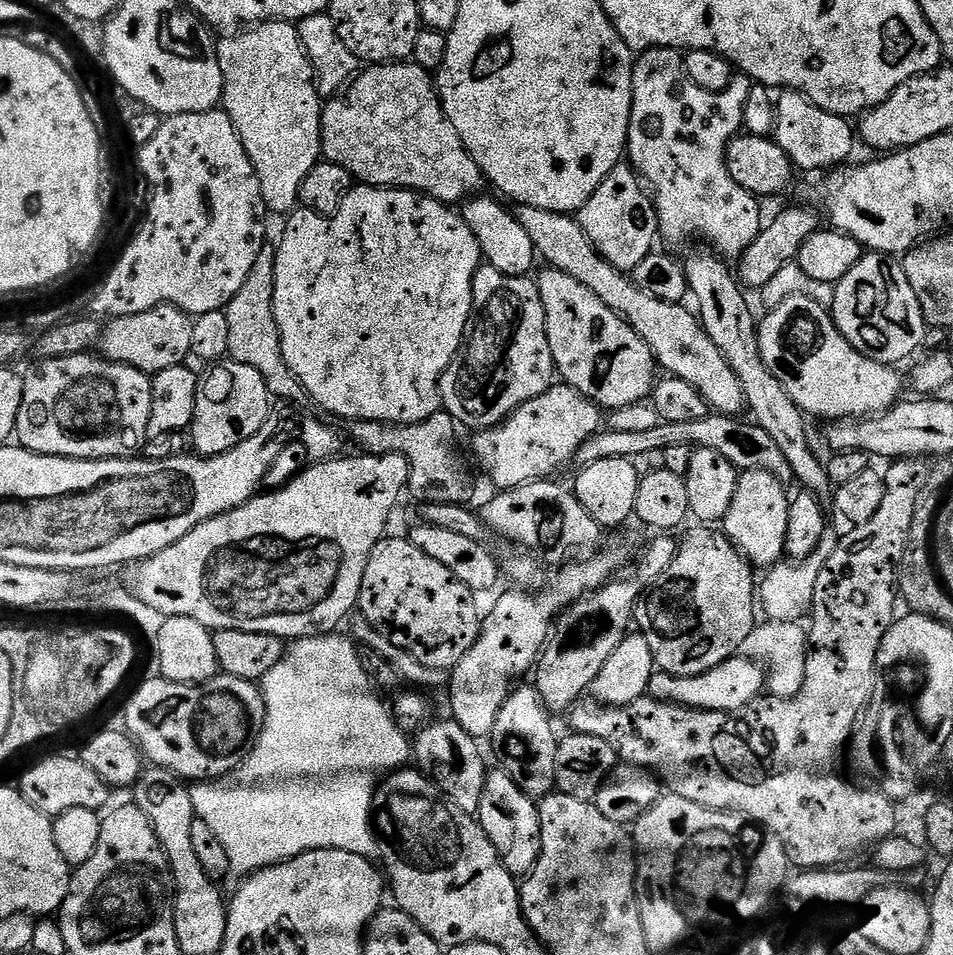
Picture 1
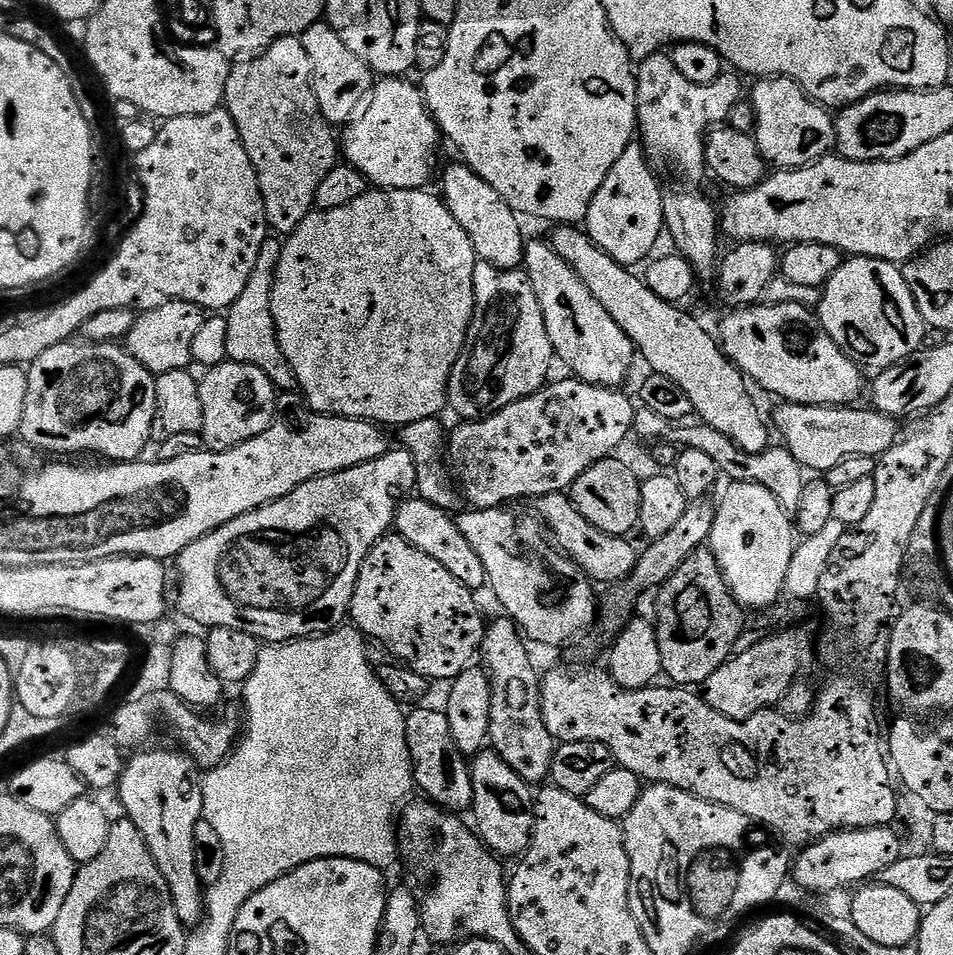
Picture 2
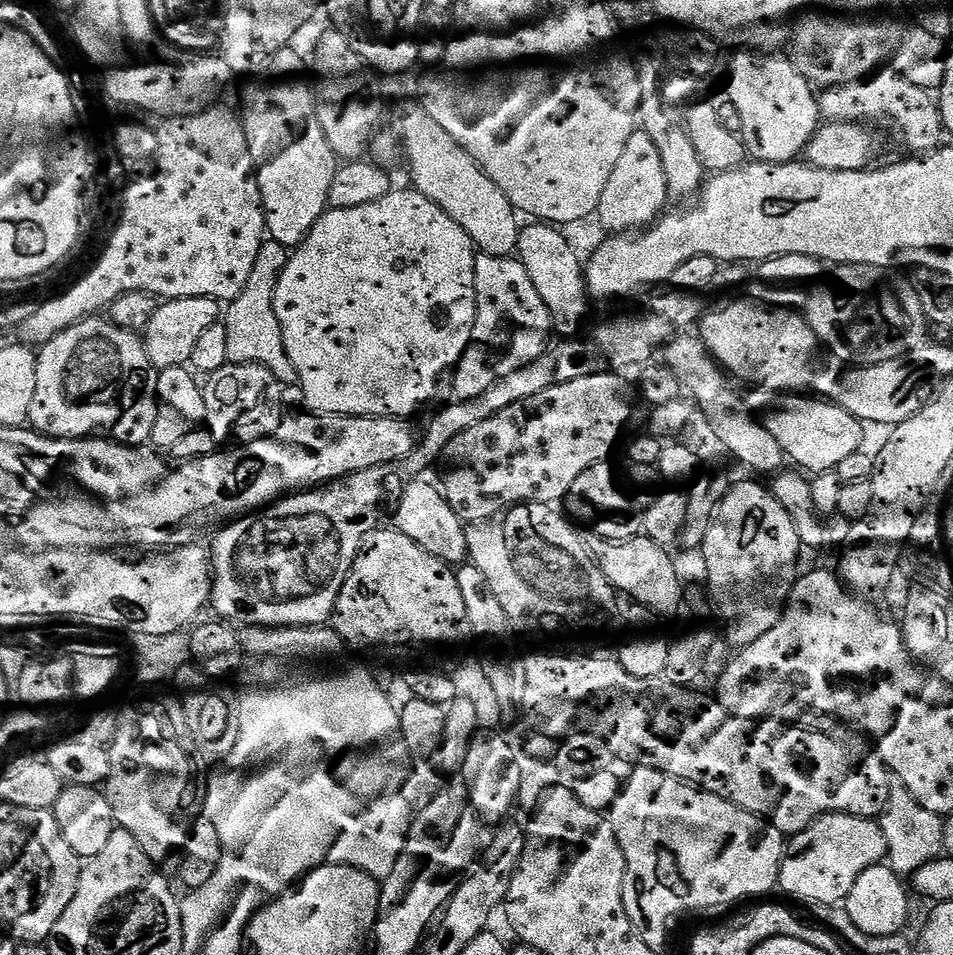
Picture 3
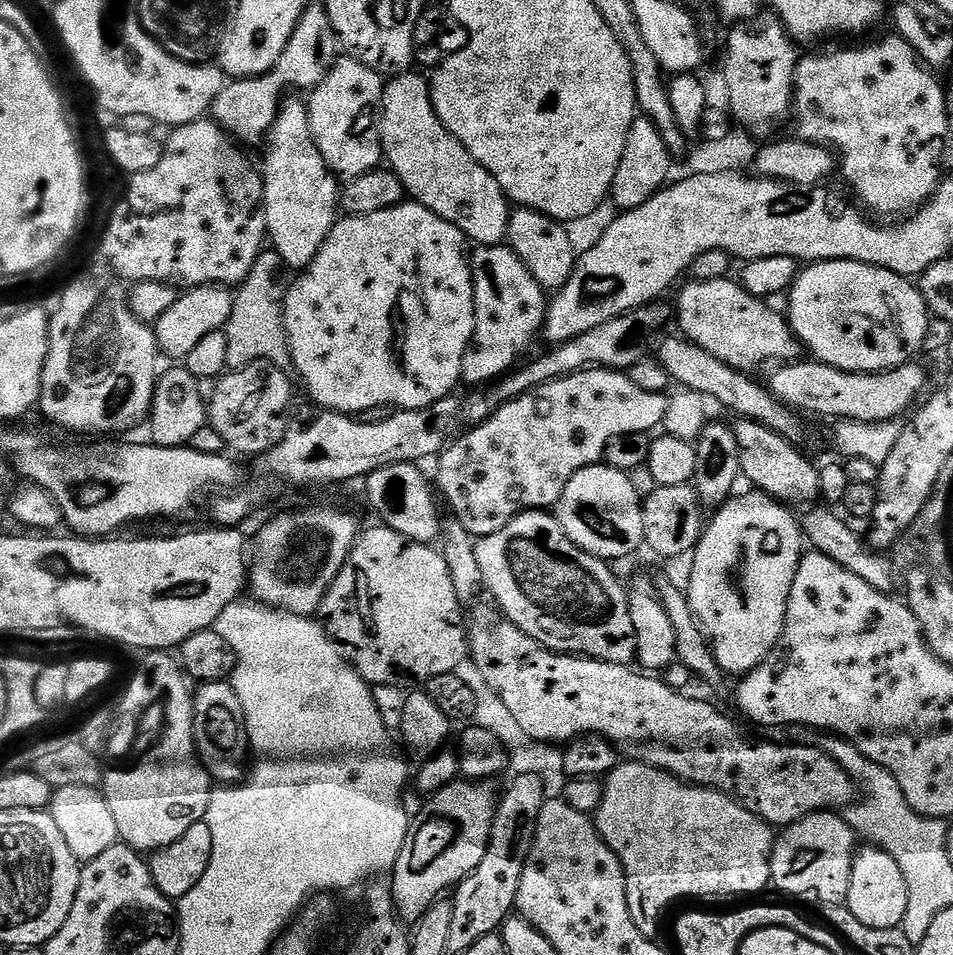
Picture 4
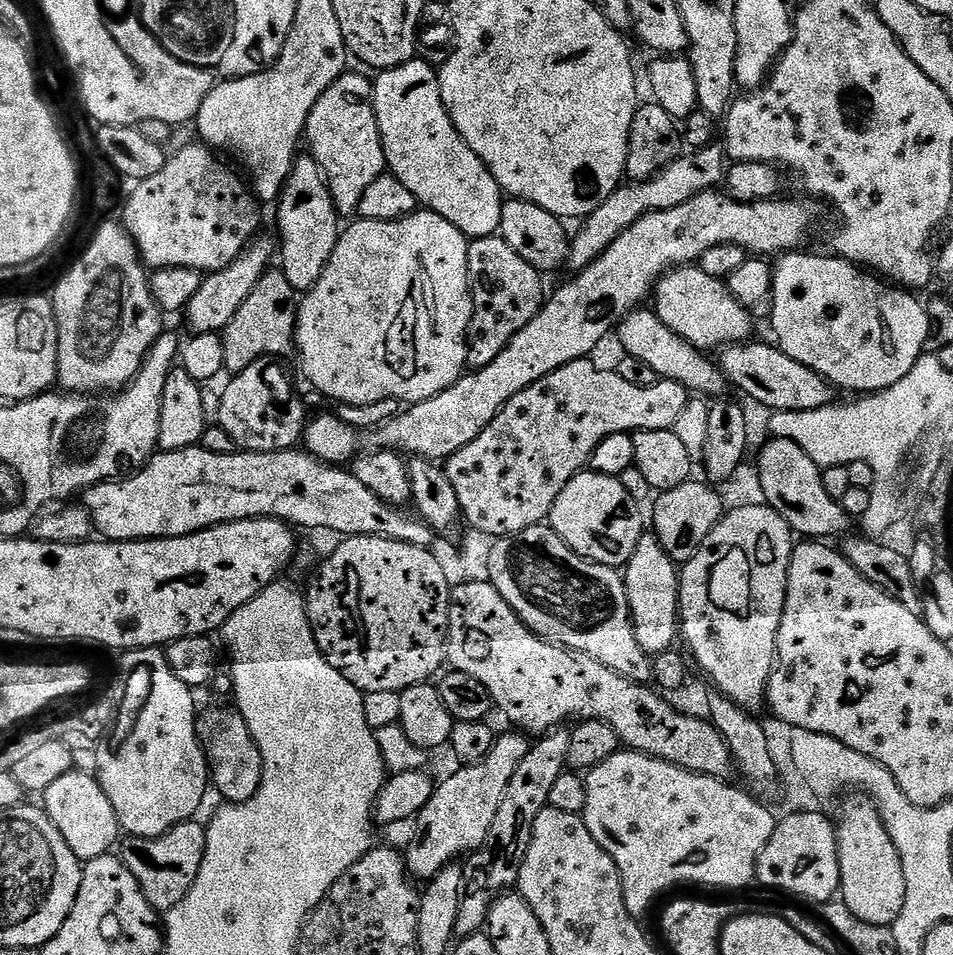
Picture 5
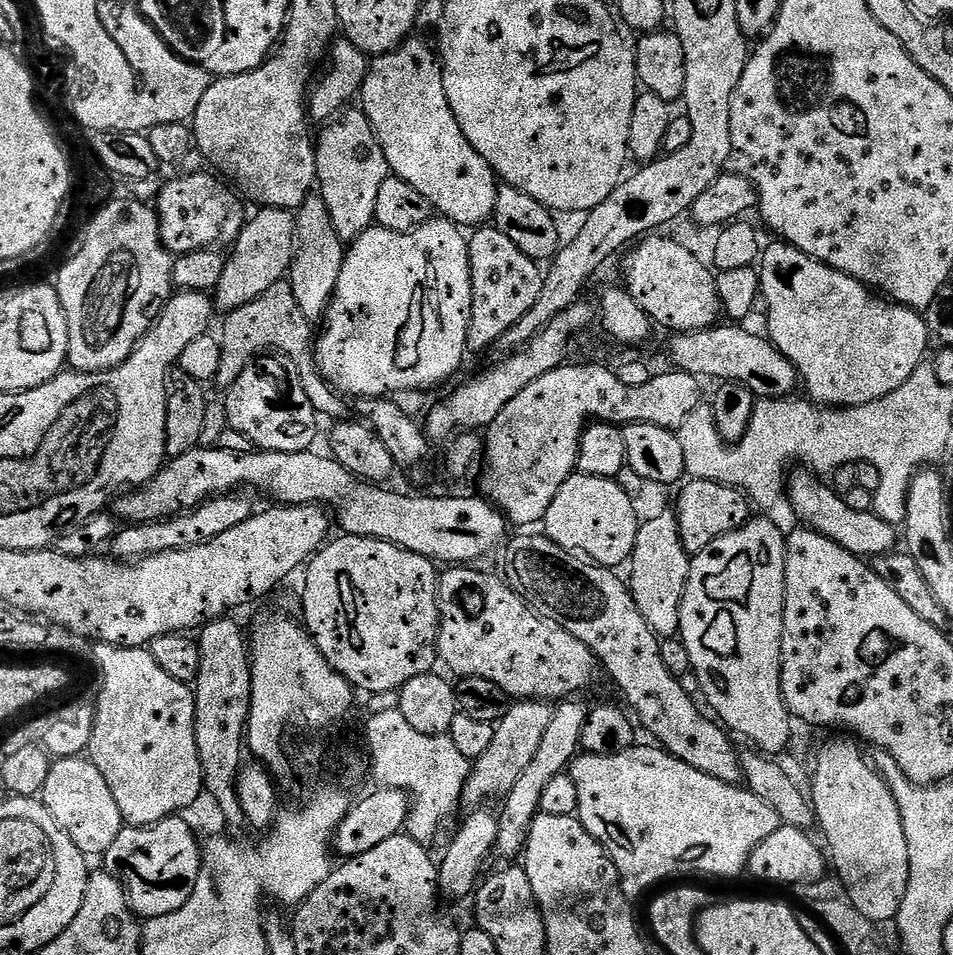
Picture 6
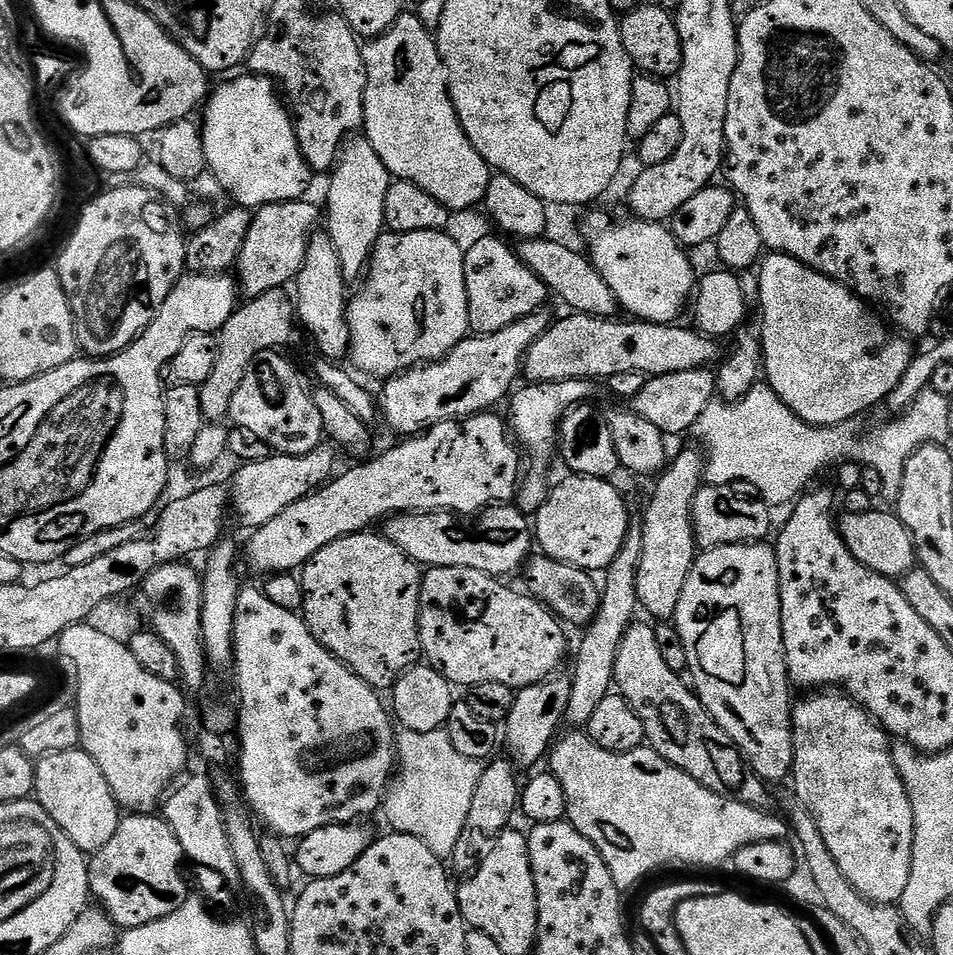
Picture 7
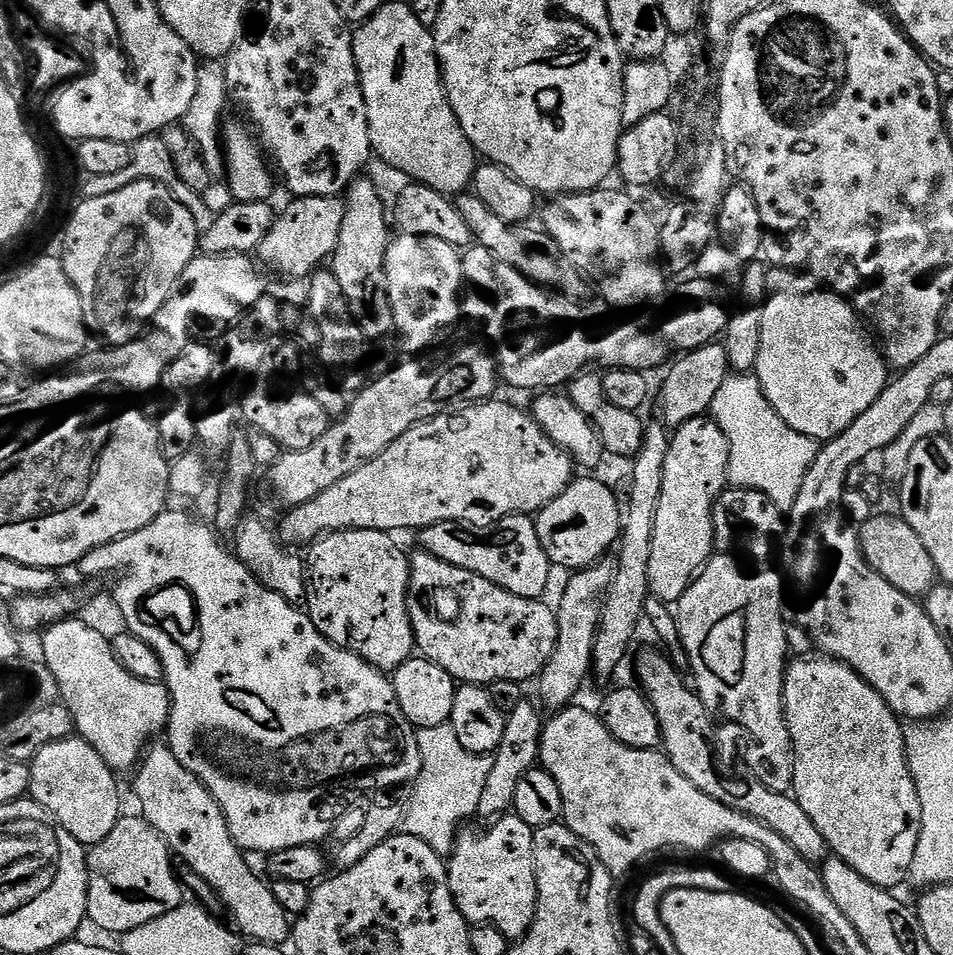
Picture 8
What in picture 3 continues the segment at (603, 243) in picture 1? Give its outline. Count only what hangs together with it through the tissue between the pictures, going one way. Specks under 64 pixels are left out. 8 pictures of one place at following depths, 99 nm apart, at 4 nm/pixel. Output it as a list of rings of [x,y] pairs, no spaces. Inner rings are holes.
[[[638,130],[630,134],[630,142],[626,142],[614,171],[610,173],[606,190],[602,190],[602,202],[598,202],[596,207],[596,216],[605,228],[605,233],[635,234],[655,224],[669,207],[667,204],[670,204],[670,197],[666,190],[666,174],[662,170],[658,149],[650,139],[650,134]]]

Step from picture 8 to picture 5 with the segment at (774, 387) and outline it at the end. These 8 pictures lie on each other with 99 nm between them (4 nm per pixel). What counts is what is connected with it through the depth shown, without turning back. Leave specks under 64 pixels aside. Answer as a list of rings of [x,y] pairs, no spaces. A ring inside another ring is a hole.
[[[804,250],[789,252],[777,259],[780,261],[775,261],[772,270],[772,294],[770,297],[770,305],[772,304],[772,332],[776,335],[775,343],[790,358],[794,358],[794,362],[802,362],[802,366],[810,366],[810,370],[814,370],[819,376],[823,376],[836,390],[845,388],[848,392],[856,392],[852,394],[871,394],[885,392],[890,386],[902,382],[902,378],[906,378],[906,374],[910,374],[910,370],[916,365],[918,358],[925,355],[928,343],[927,307],[923,303],[919,304],[912,297],[915,295],[911,291],[901,290],[899,287],[877,278],[871,271],[861,268],[859,264],[852,264],[848,260],[842,260],[835,254],[807,256],[806,253],[807,251]]]

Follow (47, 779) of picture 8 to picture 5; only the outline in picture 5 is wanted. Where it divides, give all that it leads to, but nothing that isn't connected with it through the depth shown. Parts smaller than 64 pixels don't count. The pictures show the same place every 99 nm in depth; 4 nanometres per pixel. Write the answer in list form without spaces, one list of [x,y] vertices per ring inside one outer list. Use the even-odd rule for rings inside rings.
[[[79,770],[62,774],[62,778],[57,778],[45,790],[42,800],[44,800],[42,807],[54,822],[58,834],[66,838],[66,846],[70,846],[70,850],[74,850],[74,854],[82,862],[109,855],[117,847],[122,836],[122,829],[114,814],[114,806],[110,806],[110,798],[106,798],[95,775],[88,773],[87,776]],[[116,839],[118,839],[117,844]]]

